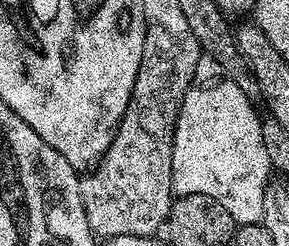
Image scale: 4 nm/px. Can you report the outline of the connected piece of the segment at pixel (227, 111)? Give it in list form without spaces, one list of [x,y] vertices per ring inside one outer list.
[[[228,80],[219,81],[217,94],[206,85],[201,90],[190,89],[187,100],[181,104],[181,114],[173,126],[173,155],[171,156],[171,172],[173,173],[174,195],[202,194],[211,196],[211,200],[219,200],[227,212],[231,212],[237,226],[261,222],[263,216],[263,192],[271,181],[269,157],[263,148],[261,135],[262,119],[257,118],[255,103],[243,94],[242,89]]]

